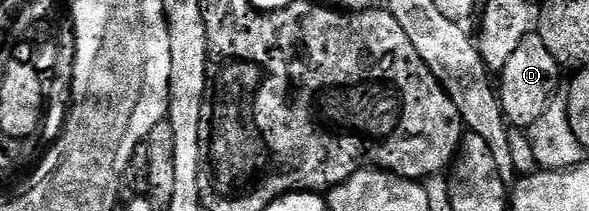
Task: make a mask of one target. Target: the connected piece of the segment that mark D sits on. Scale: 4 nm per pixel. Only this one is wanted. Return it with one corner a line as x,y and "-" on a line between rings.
536,34
526,36
524,42
516,46
512,58
508,58
508,62
502,67
502,84
500,80
496,88
498,101
502,104
502,115
513,127
523,130
533,128
559,91
558,72
560,73
560,65
556,58
548,54
548,46
544,46
544,42

